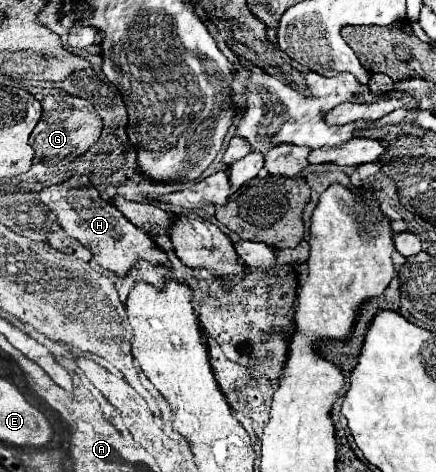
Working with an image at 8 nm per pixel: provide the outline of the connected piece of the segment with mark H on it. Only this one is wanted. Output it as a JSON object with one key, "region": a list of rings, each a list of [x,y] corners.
{"region":[[[76,176],[66,180],[64,184],[44,188],[38,196],[58,216],[58,222],[66,230],[66,234],[88,248],[94,254],[94,260],[114,276],[124,278],[138,260],[146,260],[152,266],[170,266],[168,256],[154,244],[154,240],[146,232],[126,220],[124,214],[120,214],[120,210],[114,208],[108,200],[100,198],[88,176]]]}

